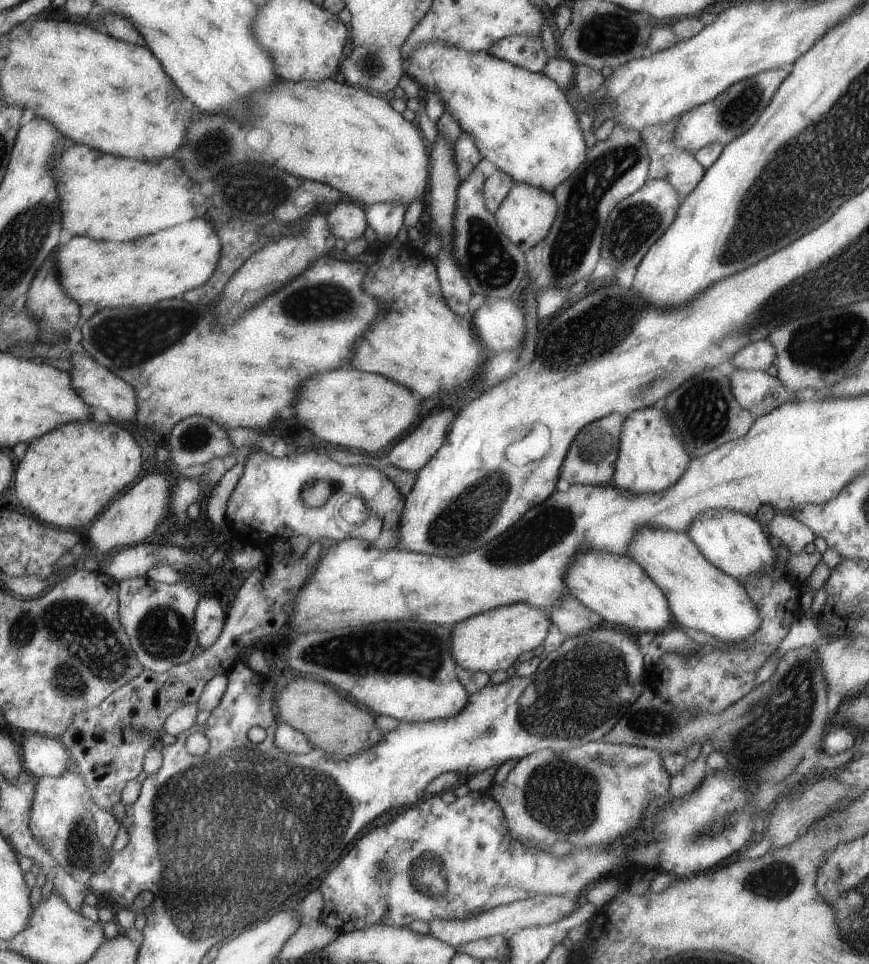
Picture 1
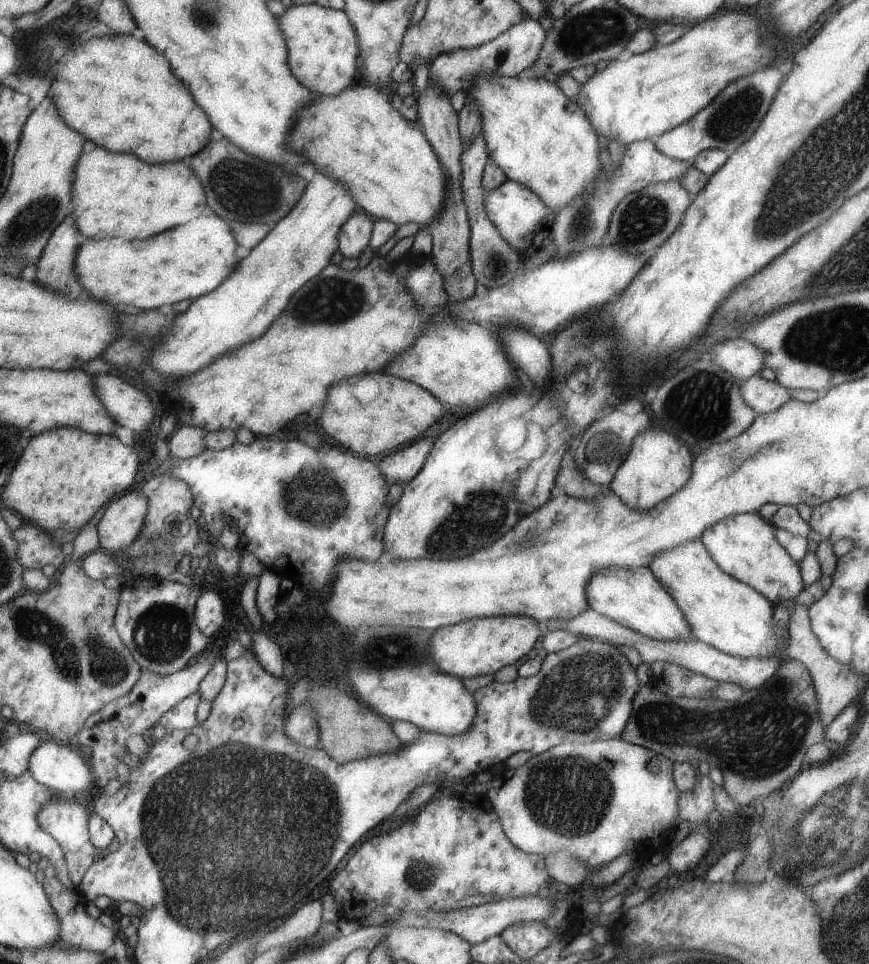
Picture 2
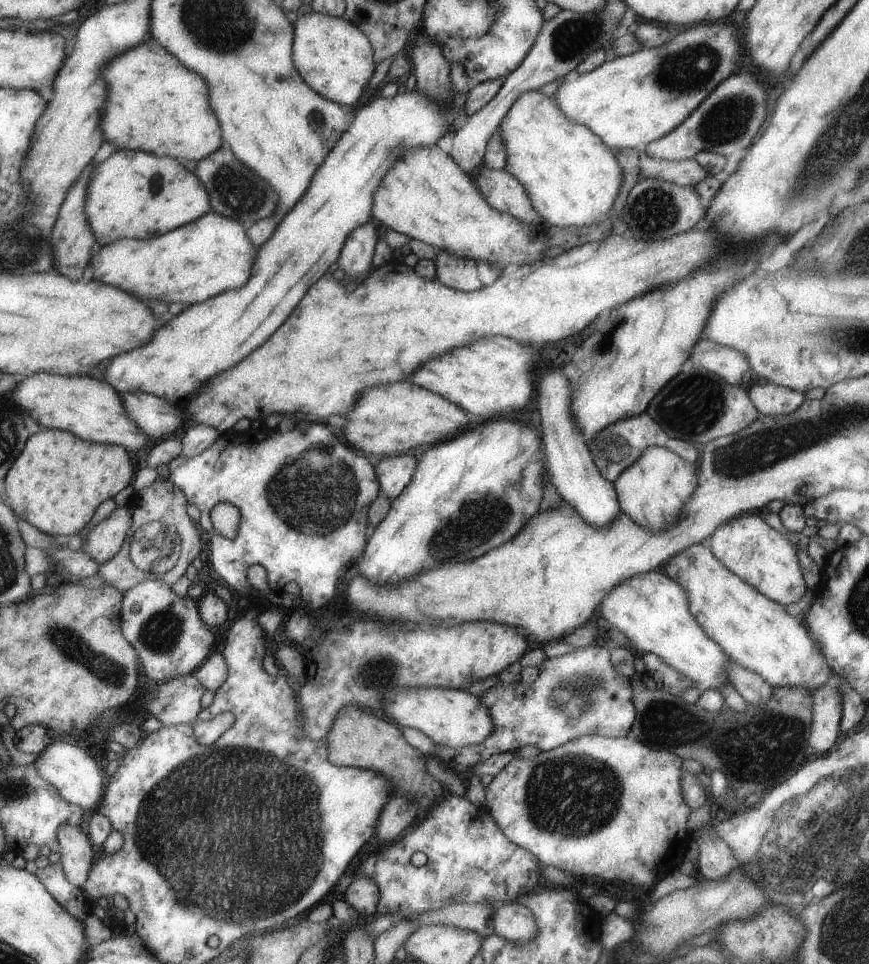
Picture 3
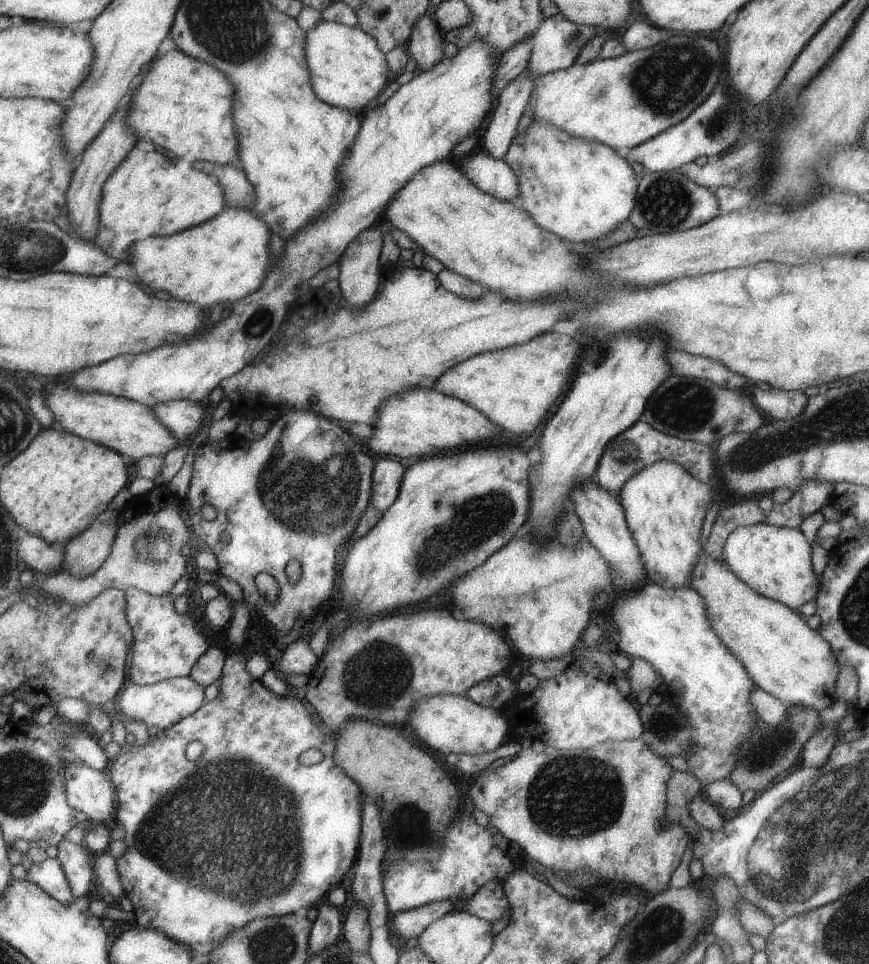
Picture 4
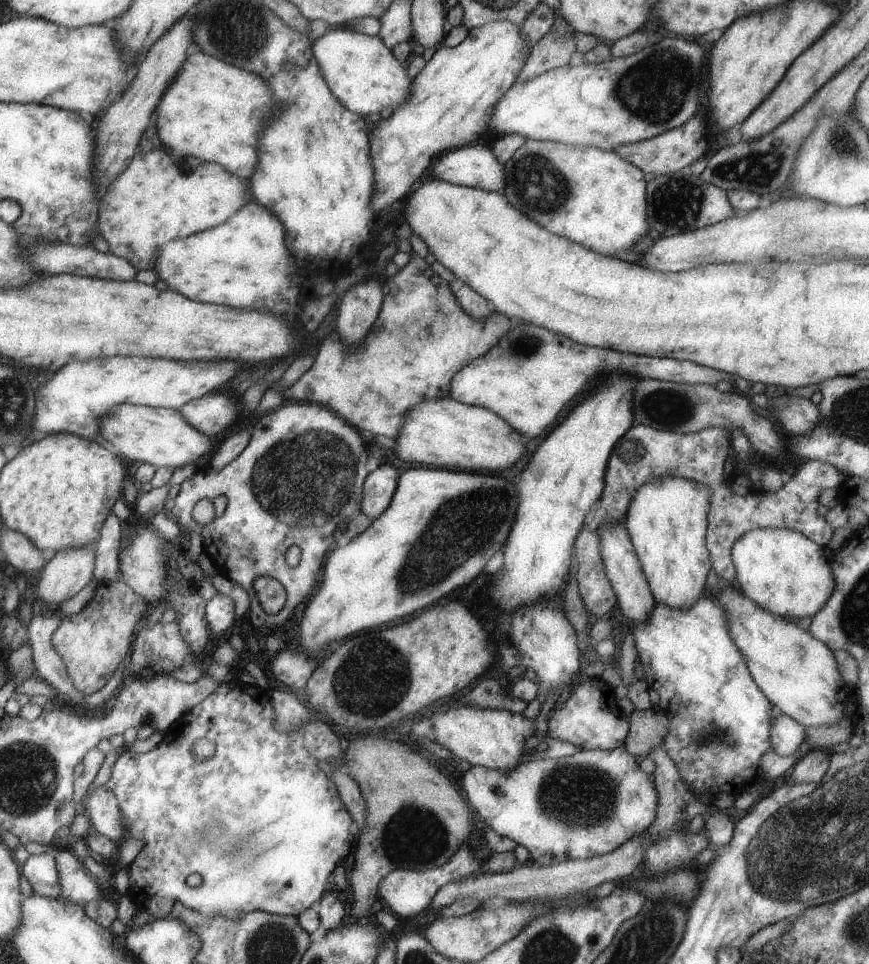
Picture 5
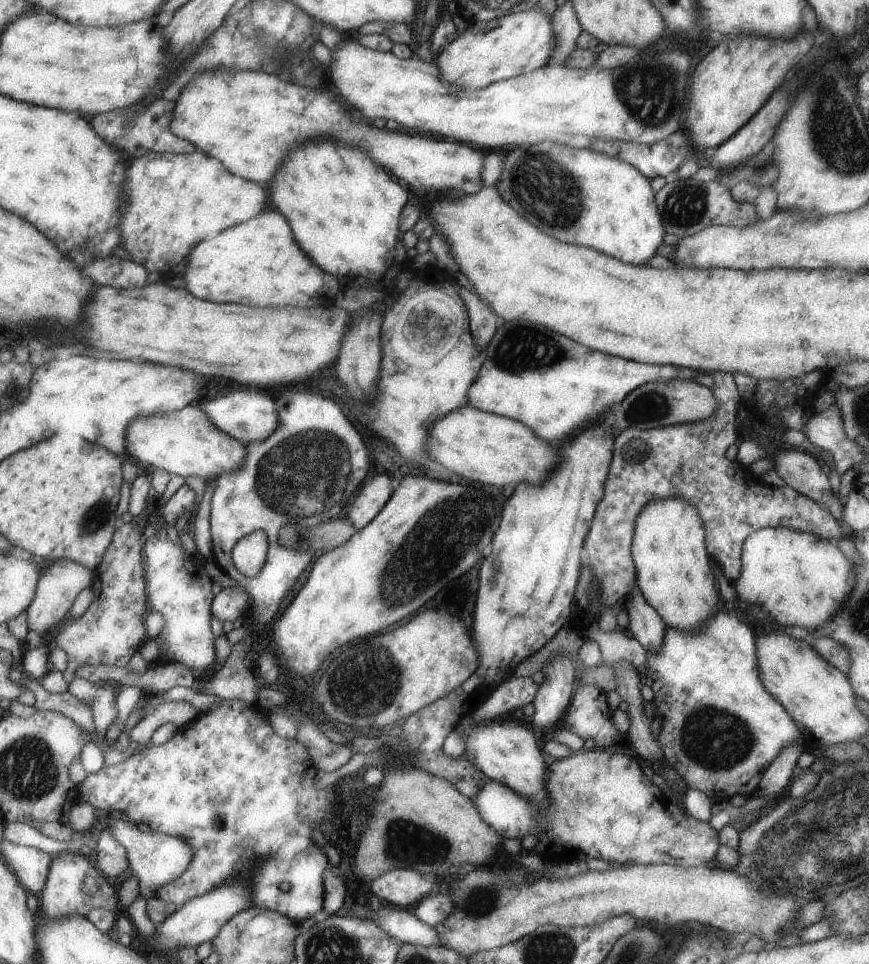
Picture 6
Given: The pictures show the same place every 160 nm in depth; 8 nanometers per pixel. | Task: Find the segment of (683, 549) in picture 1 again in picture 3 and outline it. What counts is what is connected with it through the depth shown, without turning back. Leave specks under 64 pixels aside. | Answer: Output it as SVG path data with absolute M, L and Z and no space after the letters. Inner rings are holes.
M706 542L693 543L680 553L674 554L663 565L663 572L685 591L687 610L706 636L721 647L728 660L756 672L772 687L803 685L813 691L819 685L825 685L834 678L825 657L810 639L802 617L787 615L784 606L769 600L750 584L743 582L743 579L727 570L714 557Z

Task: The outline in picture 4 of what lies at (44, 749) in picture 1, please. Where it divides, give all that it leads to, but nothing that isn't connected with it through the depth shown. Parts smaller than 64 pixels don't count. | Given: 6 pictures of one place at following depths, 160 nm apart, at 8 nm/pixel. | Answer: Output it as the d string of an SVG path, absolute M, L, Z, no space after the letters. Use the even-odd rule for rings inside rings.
M63 760L62 775L66 803L71 808L95 822L113 821L116 794L105 771Z

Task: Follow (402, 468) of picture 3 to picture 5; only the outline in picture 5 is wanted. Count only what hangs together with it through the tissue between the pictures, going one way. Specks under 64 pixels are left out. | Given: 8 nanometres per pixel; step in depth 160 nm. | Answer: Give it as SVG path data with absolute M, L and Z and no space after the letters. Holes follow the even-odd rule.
M381 464L367 473L362 486L360 511L371 520L377 518L389 506L399 475L391 464Z

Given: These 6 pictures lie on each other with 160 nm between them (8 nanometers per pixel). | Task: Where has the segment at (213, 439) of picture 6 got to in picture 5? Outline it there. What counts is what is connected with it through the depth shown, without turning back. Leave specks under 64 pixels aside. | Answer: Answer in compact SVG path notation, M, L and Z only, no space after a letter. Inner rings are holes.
M129 405L114 406L98 418L102 444L119 455L127 465L142 462L157 467L174 469L193 463L197 468L206 466L211 458L211 440L191 428L177 409Z

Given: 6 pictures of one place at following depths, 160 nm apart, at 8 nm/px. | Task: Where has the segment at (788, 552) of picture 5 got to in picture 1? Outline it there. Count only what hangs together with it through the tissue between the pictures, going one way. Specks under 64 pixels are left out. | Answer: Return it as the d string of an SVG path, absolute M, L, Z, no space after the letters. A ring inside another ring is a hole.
M705 510L691 522L686 534L710 564L735 580L775 570L777 558L770 543L773 539L763 531L755 518L747 514L731 510Z

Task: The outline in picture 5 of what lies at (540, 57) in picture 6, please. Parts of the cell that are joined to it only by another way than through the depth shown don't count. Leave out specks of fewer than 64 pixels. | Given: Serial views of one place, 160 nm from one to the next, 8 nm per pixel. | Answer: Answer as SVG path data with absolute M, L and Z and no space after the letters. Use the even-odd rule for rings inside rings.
M489 21L467 31L467 36L454 47L434 50L430 60L410 82L406 101L398 106L388 118L382 118L368 131L369 154L374 181L370 196L370 209L374 214L385 211L399 200L415 180L430 167L441 153L477 140L490 128L490 118L495 103L514 84L529 54L526 39L520 34L520 26L511 21Z

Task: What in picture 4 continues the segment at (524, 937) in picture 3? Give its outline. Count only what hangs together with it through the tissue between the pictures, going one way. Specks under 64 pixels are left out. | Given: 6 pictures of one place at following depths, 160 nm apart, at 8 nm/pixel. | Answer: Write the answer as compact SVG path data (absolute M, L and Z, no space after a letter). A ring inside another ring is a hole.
M487 881L474 895L464 901L461 910L491 924L501 918L510 918L510 904L501 883Z

